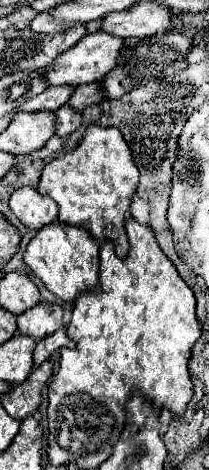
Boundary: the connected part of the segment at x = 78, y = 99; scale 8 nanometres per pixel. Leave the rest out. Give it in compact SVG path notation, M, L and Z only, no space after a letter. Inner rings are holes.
M85 83L85 85L77 85L75 93L69 99L71 107L77 107L77 111L83 111L85 107L93 105L93 103L101 103L103 97L103 87L101 83Z

